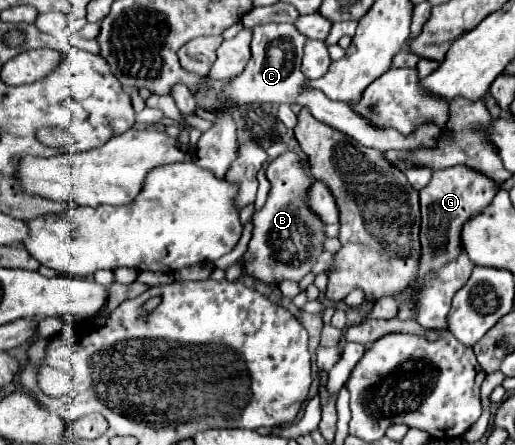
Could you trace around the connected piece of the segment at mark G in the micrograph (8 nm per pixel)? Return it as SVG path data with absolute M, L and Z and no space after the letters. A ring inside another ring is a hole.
M448 167L442 171L434 171L432 181L420 191L420 207L422 207L422 257L420 257L420 273L424 277L432 269L442 267L448 259L456 259L460 251L460 231L462 225L476 213L480 213L488 203L492 203L498 193L498 183L480 175L480 171L472 171L470 167Z

